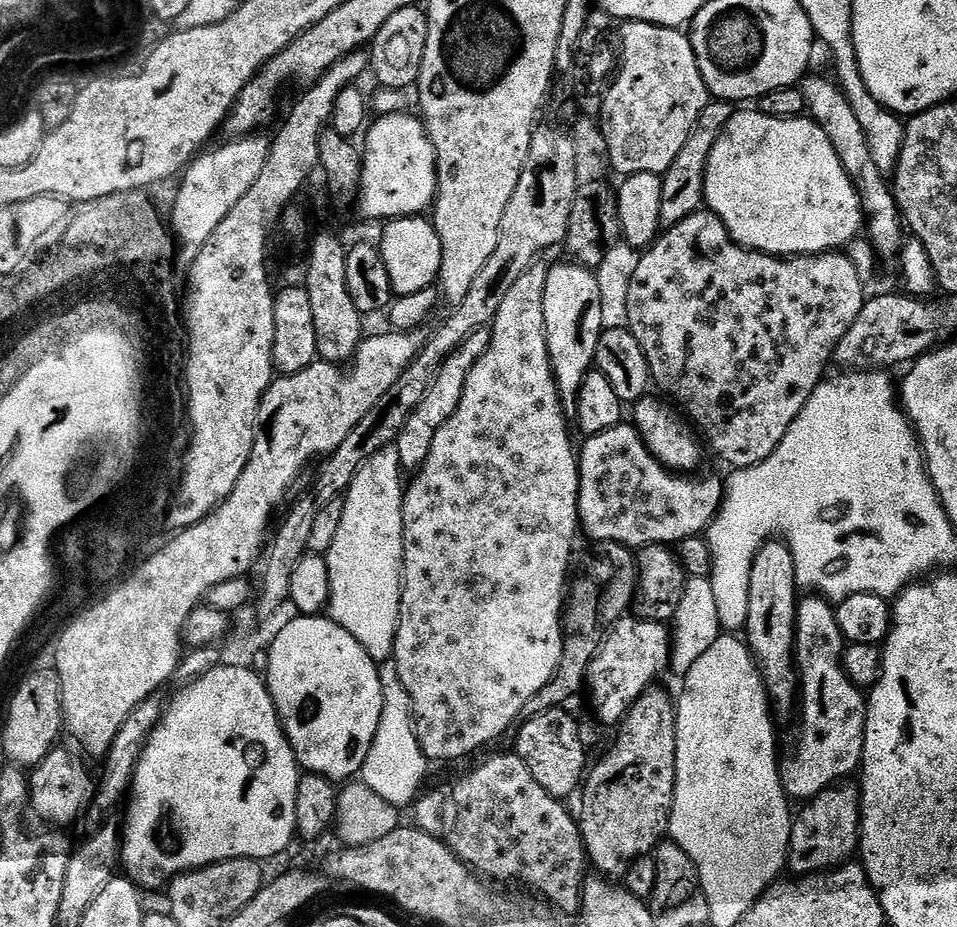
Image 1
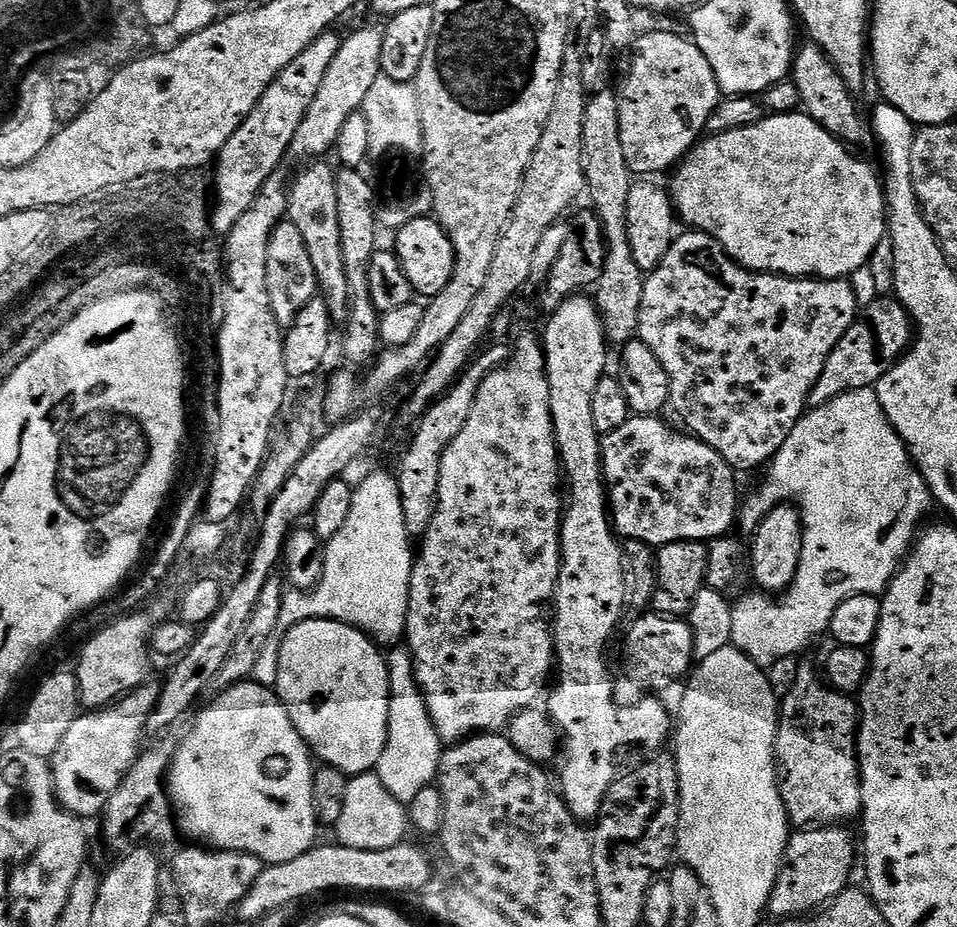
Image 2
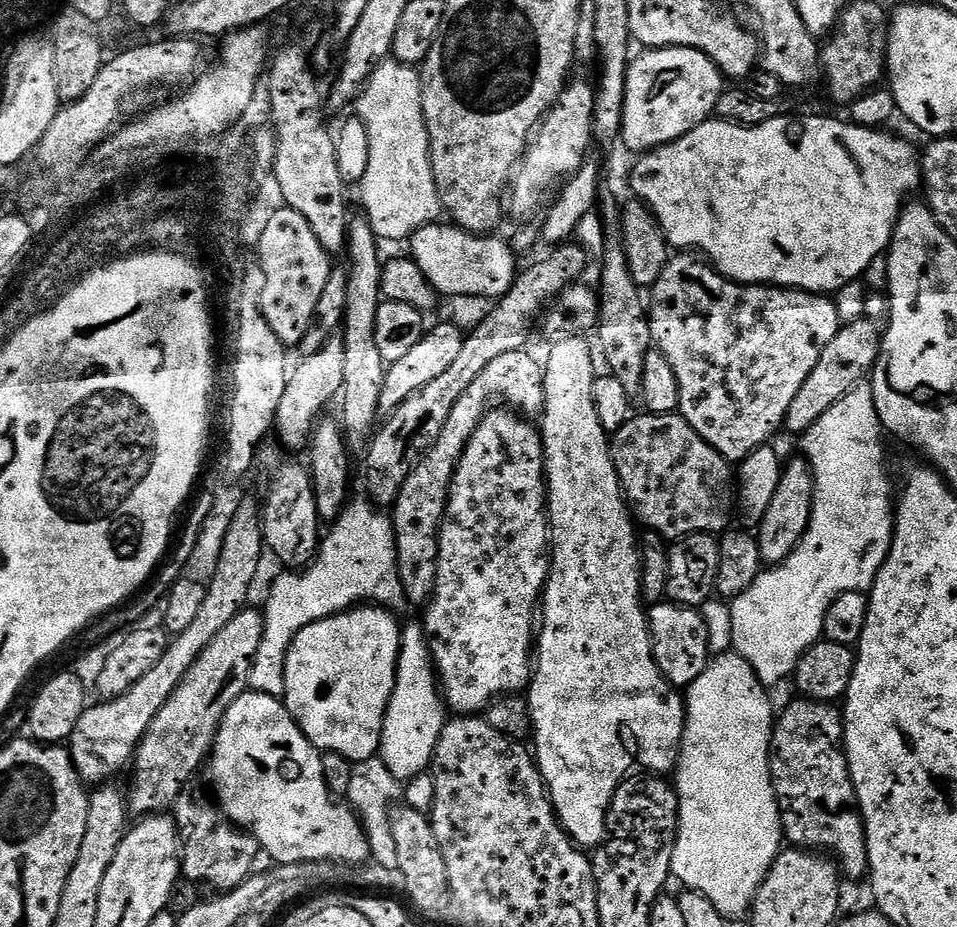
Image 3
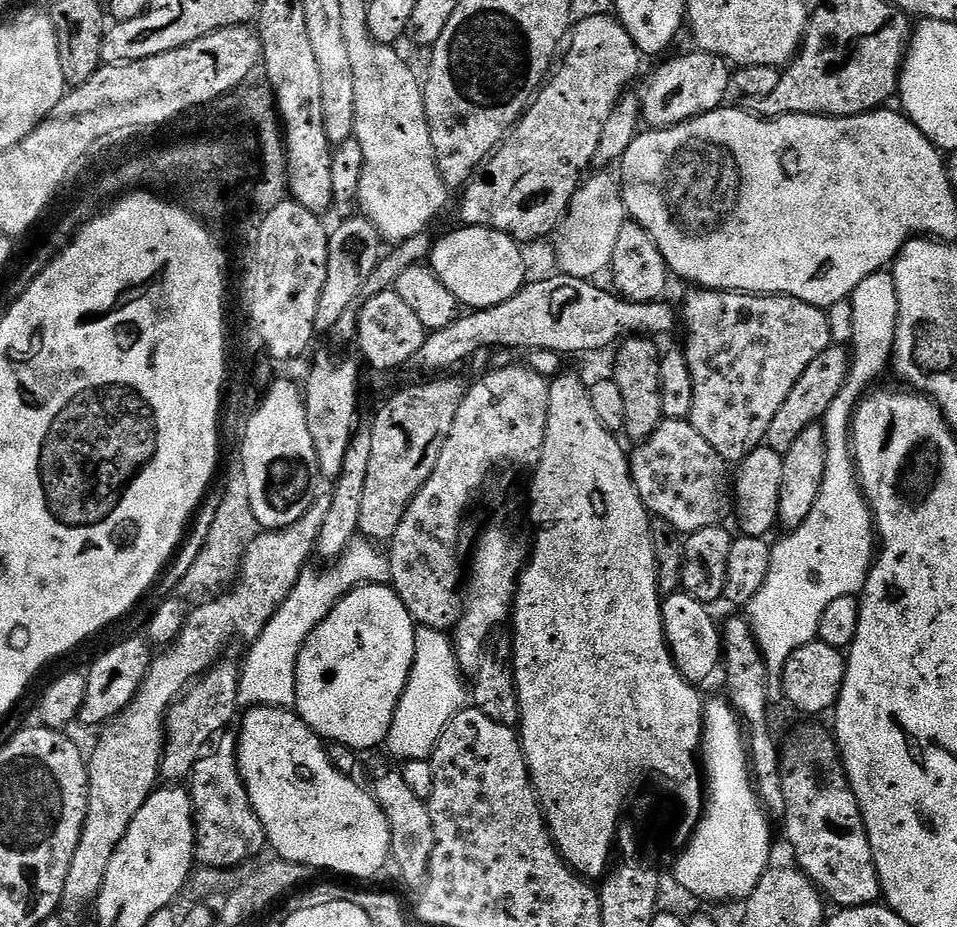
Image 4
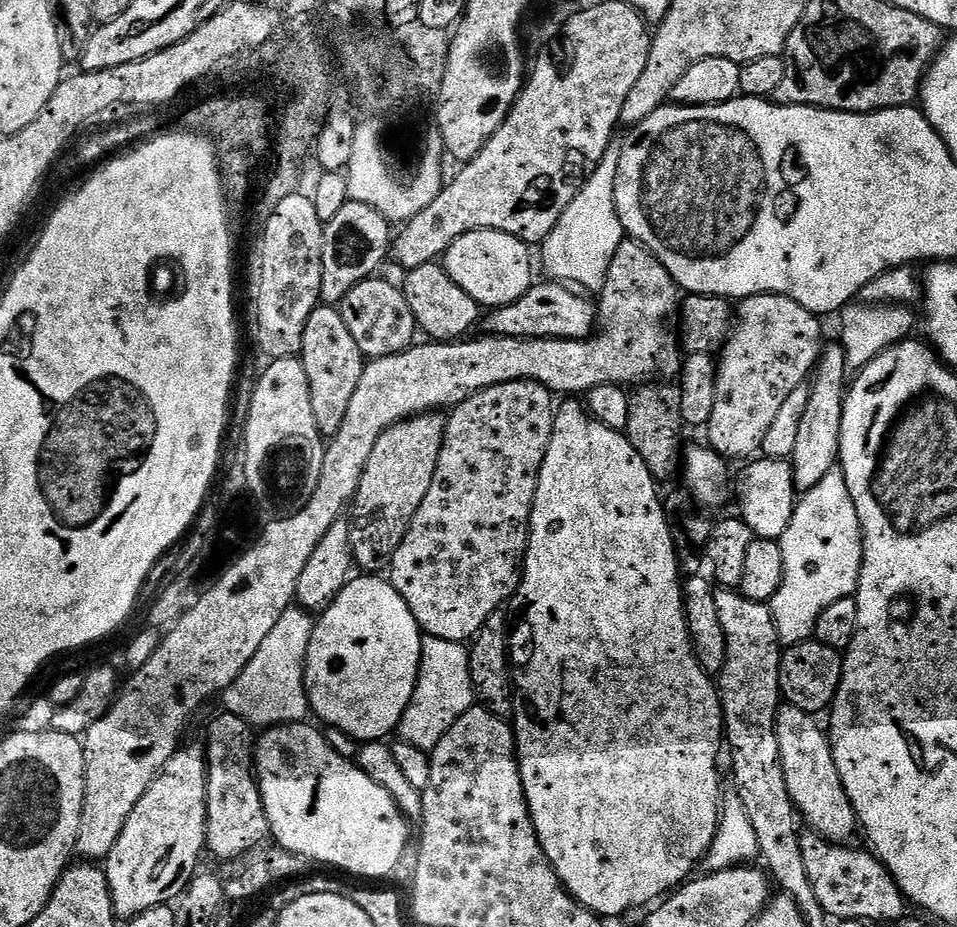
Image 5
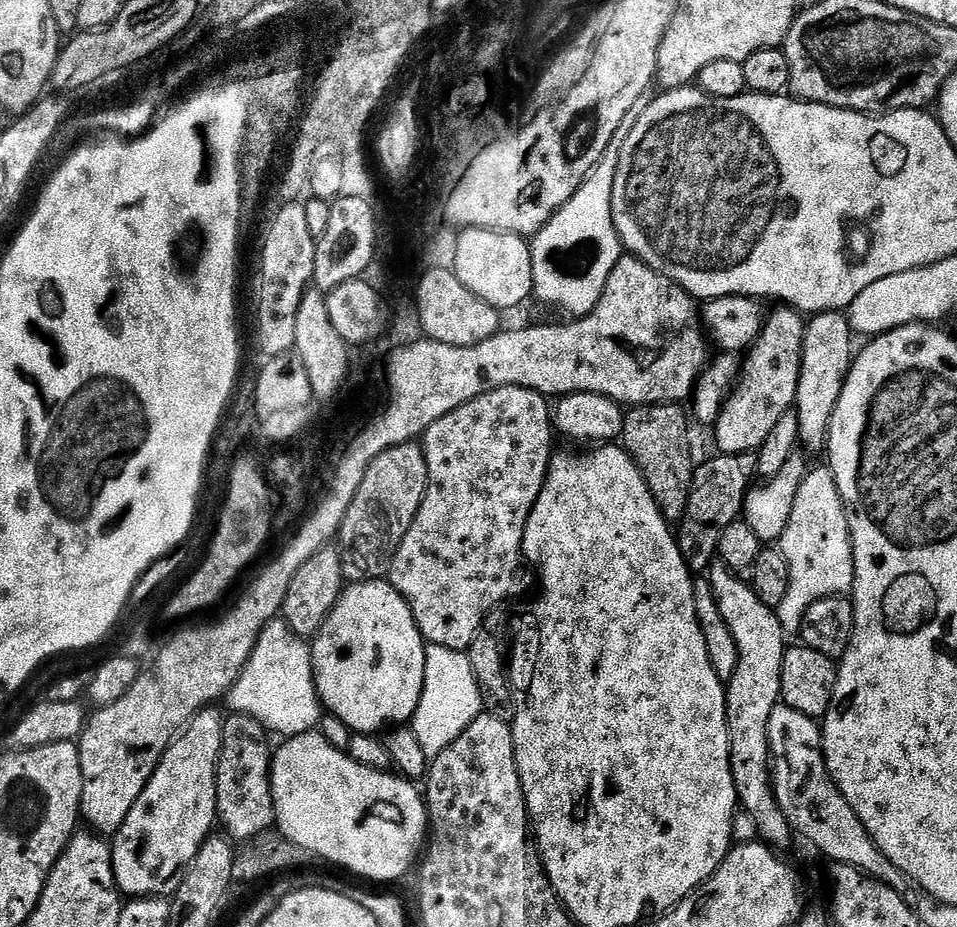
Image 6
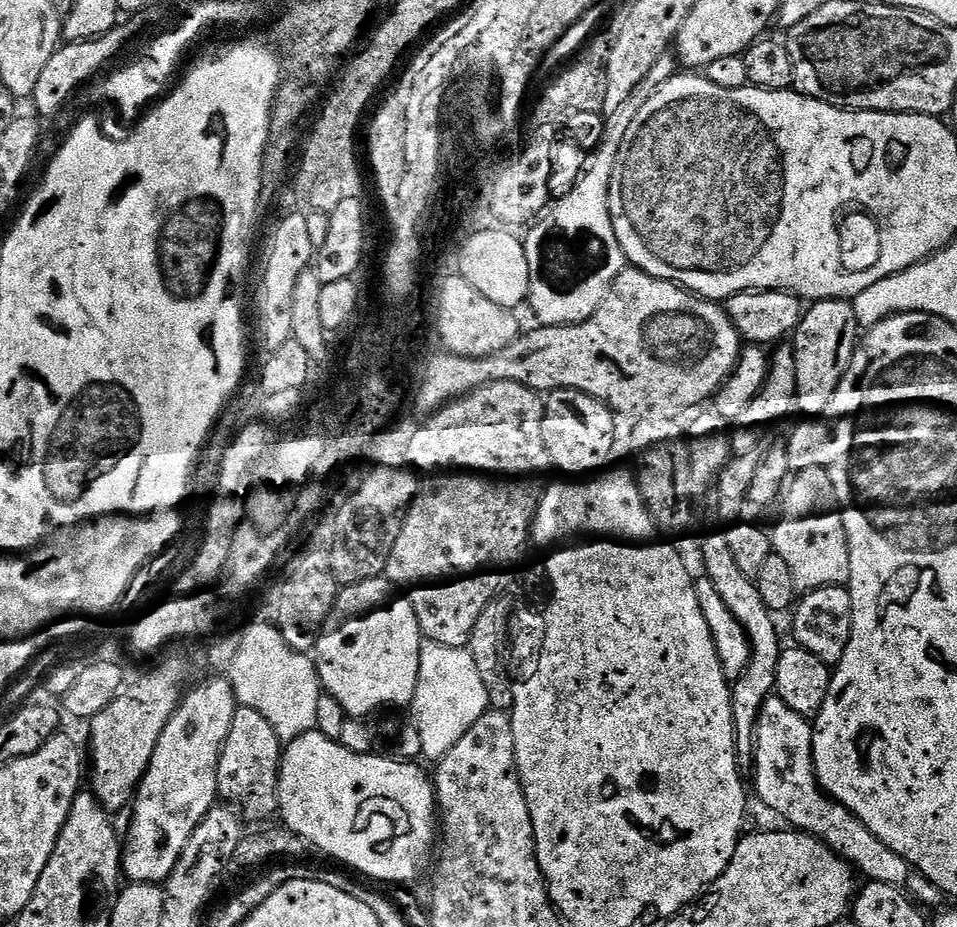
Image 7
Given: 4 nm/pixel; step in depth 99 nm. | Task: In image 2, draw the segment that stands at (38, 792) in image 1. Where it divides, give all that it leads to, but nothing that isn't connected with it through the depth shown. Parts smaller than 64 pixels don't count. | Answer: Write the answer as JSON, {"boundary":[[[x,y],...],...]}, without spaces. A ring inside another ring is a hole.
{"boundary":[[[146,682],[97,712],[77,715],[66,730],[54,754],[48,758],[56,800],[80,819],[99,817],[110,798],[123,787],[123,780],[135,762],[150,714],[160,697],[160,684]]]}

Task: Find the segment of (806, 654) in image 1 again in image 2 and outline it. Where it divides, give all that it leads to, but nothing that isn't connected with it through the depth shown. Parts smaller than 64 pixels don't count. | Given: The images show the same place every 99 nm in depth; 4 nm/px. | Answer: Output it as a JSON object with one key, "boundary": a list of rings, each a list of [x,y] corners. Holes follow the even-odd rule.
{"boundary":[[[804,664],[801,666],[800,669],[796,672],[796,681],[792,684],[792,689],[789,690],[788,693],[783,693],[782,699],[779,701],[778,704],[778,723],[776,726],[776,785],[780,788],[780,797],[782,798],[782,802],[784,803],[784,809],[786,810],[786,814],[788,815],[789,821],[793,825],[796,826],[840,826],[843,825],[845,822],[844,820],[852,820],[861,815],[860,807],[862,806],[862,794],[860,793],[860,761],[858,759],[858,704],[855,699],[849,693],[846,692],[839,692],[837,688],[832,687],[831,684],[825,682],[822,679],[821,673],[819,671],[816,672],[814,669],[811,668],[810,665]]]}

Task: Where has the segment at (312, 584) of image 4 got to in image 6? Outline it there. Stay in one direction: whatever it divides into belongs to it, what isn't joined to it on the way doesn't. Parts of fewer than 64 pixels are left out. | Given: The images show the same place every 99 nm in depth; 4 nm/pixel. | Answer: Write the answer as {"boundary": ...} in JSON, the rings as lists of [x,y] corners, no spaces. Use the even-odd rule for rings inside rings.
{"boundary":[[[291,630],[272,631],[260,635],[244,673],[228,692],[226,704],[232,707],[233,713],[254,718],[269,733],[277,732],[280,738],[313,731],[321,721],[322,705],[312,678],[309,641]]]}

